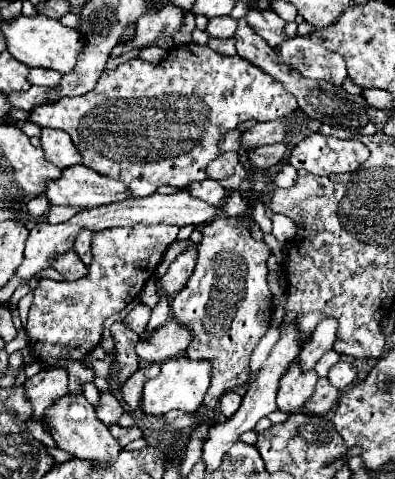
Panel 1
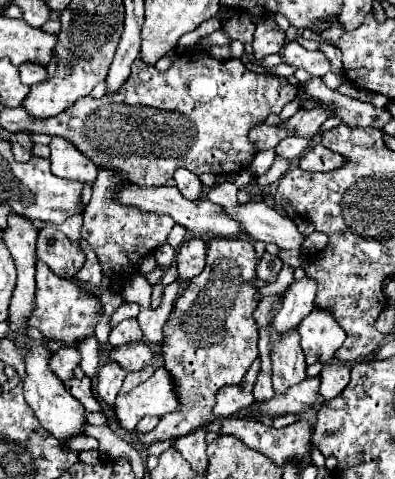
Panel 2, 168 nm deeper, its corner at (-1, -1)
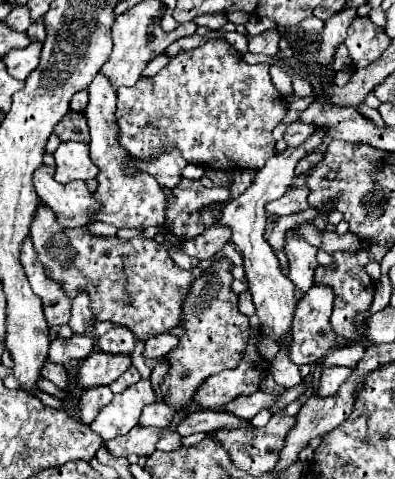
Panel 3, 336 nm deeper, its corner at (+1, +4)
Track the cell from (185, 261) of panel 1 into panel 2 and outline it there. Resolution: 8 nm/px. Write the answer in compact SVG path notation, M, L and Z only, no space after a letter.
M192 238L178 246L176 266L178 266L180 280L192 280L204 270L206 250L208 250L208 242L204 238Z

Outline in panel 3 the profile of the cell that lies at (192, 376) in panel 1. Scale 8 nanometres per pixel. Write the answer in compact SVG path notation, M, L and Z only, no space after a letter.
M140 379L136 385L128 387L120 395L114 395L110 405L106 405L90 427L104 439L114 439L128 433L136 423L146 405L156 403L156 393L150 379Z

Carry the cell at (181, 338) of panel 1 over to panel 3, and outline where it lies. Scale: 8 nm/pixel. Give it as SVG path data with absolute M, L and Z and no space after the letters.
M94 351L84 359L84 363L78 369L76 385L78 387L96 387L96 385L110 385L116 381L124 371L128 371L132 365L130 355L126 353L100 353Z

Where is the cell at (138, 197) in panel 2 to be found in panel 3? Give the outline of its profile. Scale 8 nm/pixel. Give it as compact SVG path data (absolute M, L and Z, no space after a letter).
M316 131L302 147L298 149L286 149L280 155L274 155L272 159L266 161L266 165L256 173L252 185L236 199L230 201L218 201L212 205L206 205L204 209L200 209L200 221L206 229L210 227L230 227L232 231L232 241L236 245L236 249L242 253L244 257L244 269L246 269L246 279L250 285L250 293L254 297L254 305L256 305L256 315L260 317L260 329L262 335L268 339L274 339L280 345L280 351L276 355L276 359L270 365L270 373L274 375L274 381L282 387L294 387L302 381L298 365L288 357L288 349L290 345L284 343L284 339L290 335L292 329L292 317L296 313L296 299L294 299L294 283L282 273L278 257L274 255L272 247L268 245L268 241L264 239L264 231L266 231L266 223L268 223L268 215L266 215L266 203L280 199L286 189L292 185L294 181L294 167L296 163L312 153L314 149L318 149L318 145L324 141L326 133L324 131Z

